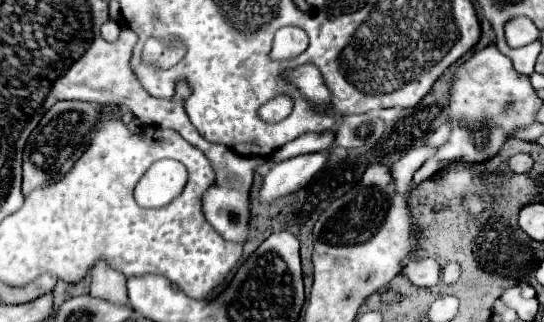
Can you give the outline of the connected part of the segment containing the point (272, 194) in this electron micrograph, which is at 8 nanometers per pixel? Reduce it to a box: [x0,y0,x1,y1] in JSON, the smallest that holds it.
[259,150,329,202]

